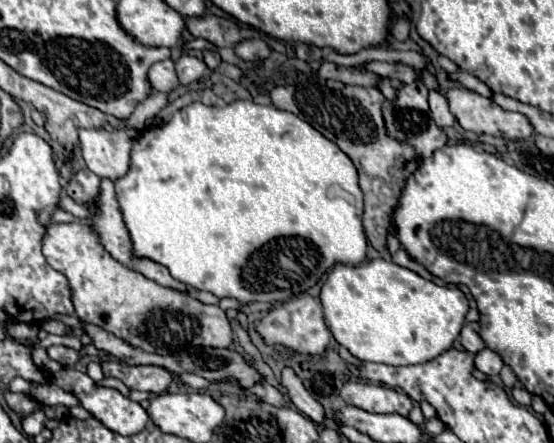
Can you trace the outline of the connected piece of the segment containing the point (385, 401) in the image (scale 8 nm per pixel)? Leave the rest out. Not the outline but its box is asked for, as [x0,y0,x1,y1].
[341,381,413,417]

